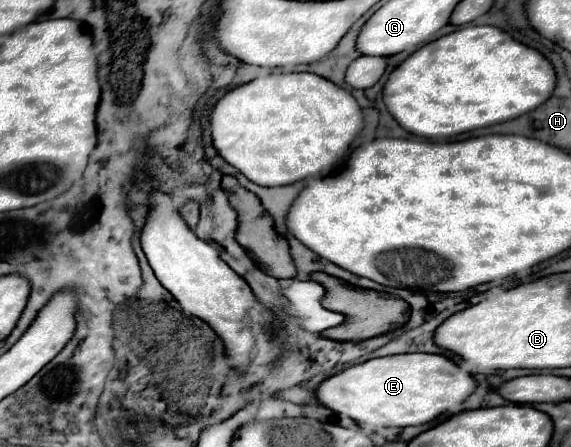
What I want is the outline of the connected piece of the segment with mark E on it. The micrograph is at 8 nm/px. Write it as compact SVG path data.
M408 353L368 359L352 365L328 379L316 389L320 405L334 413L348 415L356 423L378 427L408 427L434 421L442 413L462 411L462 401L474 393L476 381L470 373L442 355Z

